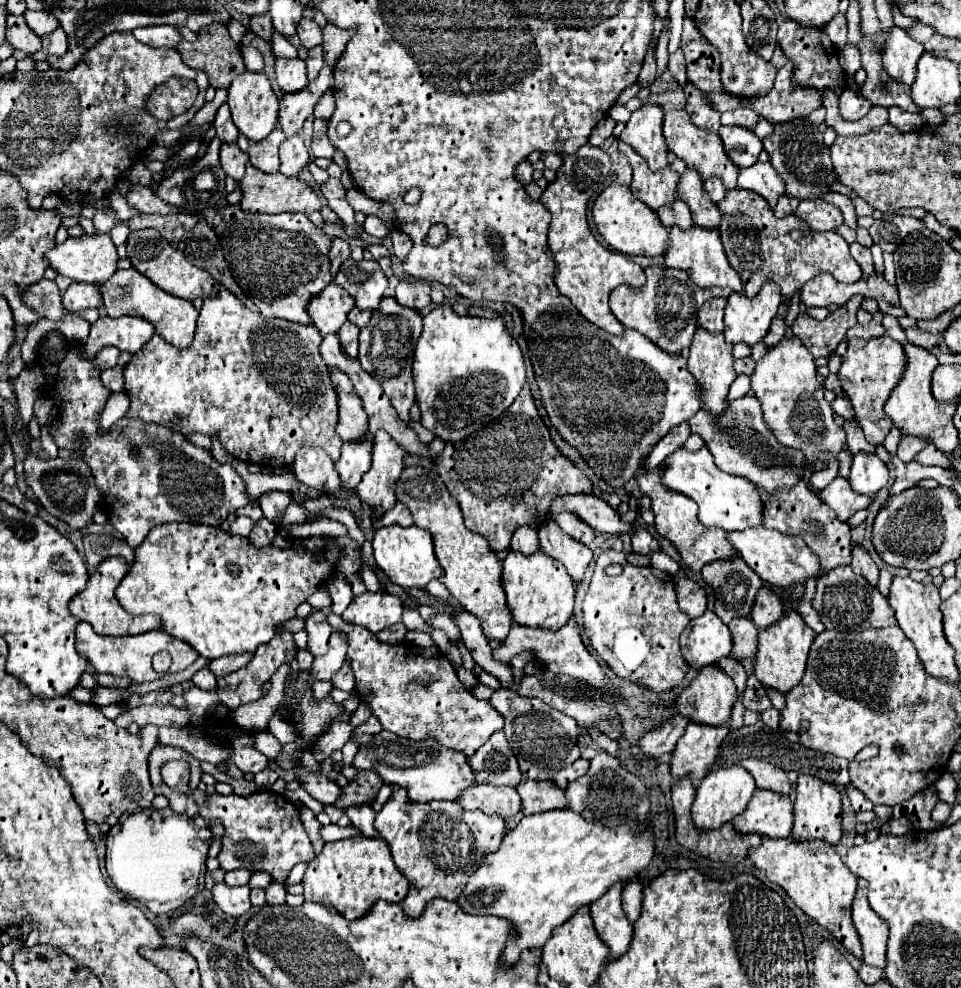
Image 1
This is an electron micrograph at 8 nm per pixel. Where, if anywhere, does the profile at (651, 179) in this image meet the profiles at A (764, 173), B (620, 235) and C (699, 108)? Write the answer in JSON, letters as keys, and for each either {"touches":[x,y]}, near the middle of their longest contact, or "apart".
{"A":"apart","B":{"touches":[641,200]},"C":"apart"}

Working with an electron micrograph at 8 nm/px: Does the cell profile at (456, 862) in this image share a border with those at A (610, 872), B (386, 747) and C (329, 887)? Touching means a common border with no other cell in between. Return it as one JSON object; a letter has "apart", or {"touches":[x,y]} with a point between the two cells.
{"A":{"touches":[479,865]},"B":{"touches":[421,802]},"C":{"touches":[396,866]}}

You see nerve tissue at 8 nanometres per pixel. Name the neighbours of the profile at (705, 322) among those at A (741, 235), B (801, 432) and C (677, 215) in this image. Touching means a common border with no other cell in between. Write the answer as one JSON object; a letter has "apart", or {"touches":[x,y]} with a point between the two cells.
{"A":"apart","B":"apart","C":"apart"}

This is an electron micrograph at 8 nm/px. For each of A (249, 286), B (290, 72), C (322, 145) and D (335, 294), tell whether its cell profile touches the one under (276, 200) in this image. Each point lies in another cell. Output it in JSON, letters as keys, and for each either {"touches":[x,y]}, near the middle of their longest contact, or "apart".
{"A":{"touches":[281,212]},"B":"apart","C":"apart","D":"apart"}

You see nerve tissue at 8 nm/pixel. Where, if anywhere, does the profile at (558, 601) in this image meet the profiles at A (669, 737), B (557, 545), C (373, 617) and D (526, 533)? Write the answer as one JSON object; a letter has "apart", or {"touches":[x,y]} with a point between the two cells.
{"A":"apart","B":{"touches":[559,562]},"C":"apart","D":{"touches":[523,552]}}

